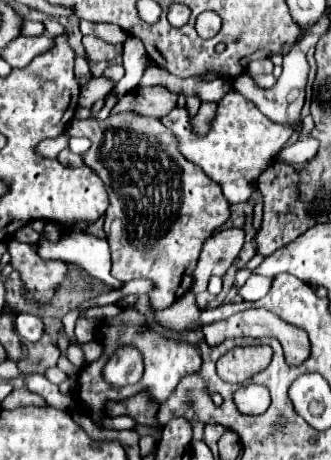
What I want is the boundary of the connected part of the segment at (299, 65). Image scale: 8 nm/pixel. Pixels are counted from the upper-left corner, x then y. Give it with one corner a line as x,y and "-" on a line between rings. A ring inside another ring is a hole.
298,36
298,42
290,48
290,52
284,56
284,62
282,62
282,76
278,78
278,82
272,86
272,88
260,88
256,86
256,82
248,76
248,74
240,74
238,80
232,84
238,92
242,92
246,98
250,98
262,114
266,114
270,120
274,122
282,122
282,124
288,124
292,130
296,132
302,132
302,124
300,124
300,112
302,112
302,106
304,106
304,96
306,96
306,82
308,82
308,60
306,60
306,54
300,50
300,42
302,42
304,36

